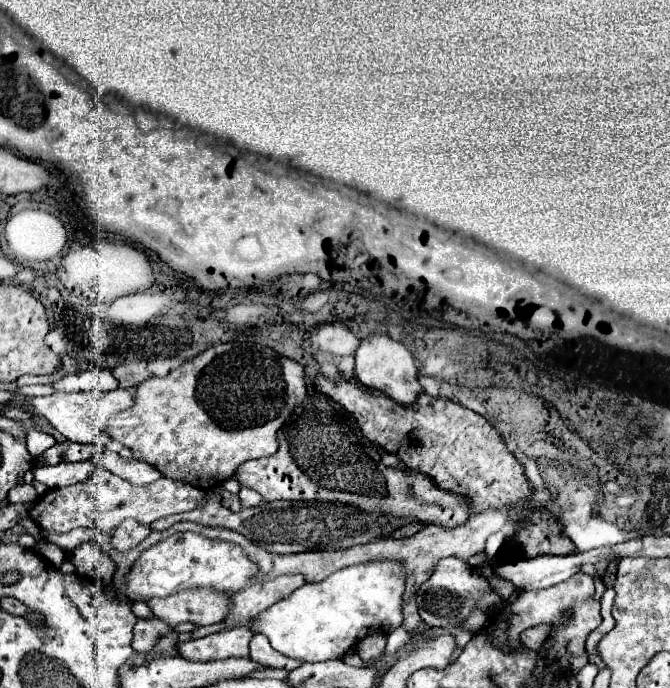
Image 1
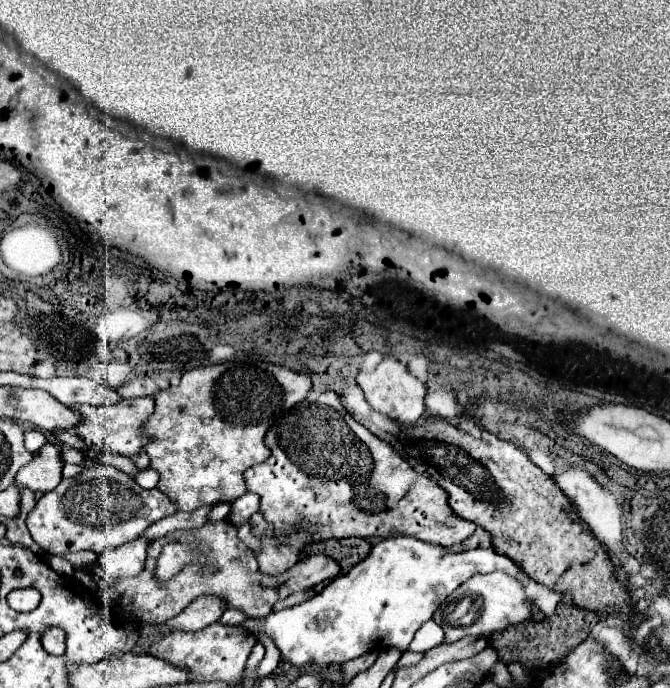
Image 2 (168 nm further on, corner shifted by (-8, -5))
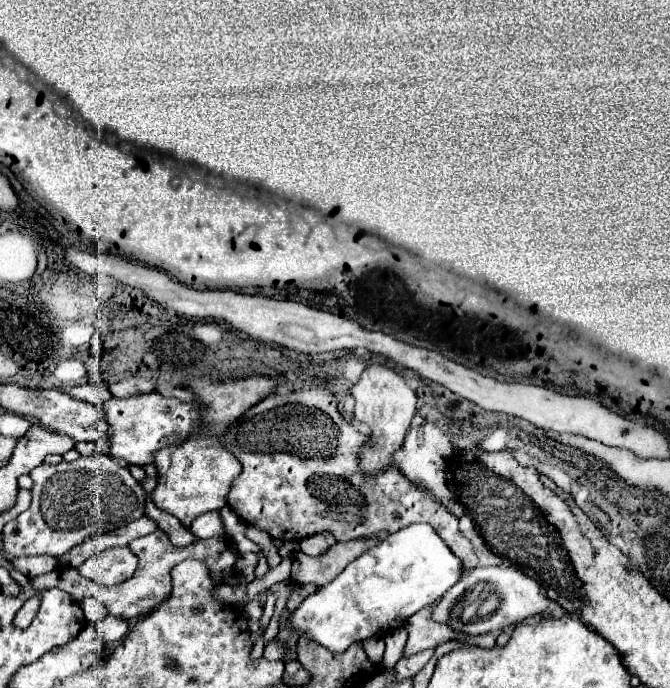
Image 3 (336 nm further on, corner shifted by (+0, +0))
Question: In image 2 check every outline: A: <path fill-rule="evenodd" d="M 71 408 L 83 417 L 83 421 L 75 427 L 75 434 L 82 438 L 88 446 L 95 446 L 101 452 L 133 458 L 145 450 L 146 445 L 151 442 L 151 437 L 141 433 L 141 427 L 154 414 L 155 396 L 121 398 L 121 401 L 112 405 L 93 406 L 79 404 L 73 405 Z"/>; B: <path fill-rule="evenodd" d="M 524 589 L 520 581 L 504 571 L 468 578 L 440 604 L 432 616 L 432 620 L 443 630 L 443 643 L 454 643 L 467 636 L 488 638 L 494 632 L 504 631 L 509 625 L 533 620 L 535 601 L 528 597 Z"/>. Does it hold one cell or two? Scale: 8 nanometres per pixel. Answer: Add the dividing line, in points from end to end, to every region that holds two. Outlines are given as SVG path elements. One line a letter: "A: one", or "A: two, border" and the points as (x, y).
A: one
B: one

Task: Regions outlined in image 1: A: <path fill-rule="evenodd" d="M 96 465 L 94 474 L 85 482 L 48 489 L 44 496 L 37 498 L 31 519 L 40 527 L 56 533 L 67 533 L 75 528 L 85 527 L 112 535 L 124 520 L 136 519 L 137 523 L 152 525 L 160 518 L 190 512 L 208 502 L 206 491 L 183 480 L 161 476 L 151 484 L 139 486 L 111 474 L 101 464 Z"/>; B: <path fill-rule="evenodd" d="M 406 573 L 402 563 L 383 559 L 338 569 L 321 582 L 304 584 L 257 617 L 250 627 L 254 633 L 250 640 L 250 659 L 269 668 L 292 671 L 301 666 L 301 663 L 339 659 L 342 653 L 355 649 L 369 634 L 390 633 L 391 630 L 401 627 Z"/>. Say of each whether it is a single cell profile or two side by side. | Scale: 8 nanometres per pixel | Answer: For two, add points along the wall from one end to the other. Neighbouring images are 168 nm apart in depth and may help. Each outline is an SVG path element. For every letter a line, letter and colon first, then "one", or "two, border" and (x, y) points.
A: one
B: two, border (254, 633), (263, 633), (268, 642), (281, 654), (296, 658), (301, 662)

